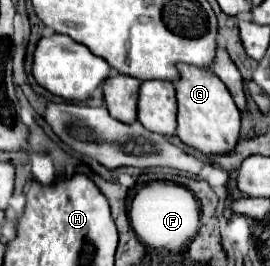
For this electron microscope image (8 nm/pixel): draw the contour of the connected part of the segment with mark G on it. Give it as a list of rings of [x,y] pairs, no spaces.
[[[178,65],[180,79],[174,83],[176,99],[178,99],[178,129],[176,135],[182,143],[194,147],[204,155],[224,155],[234,153],[240,139],[242,113],[236,103],[232,103],[232,95],[214,73],[202,71],[200,67]]]

